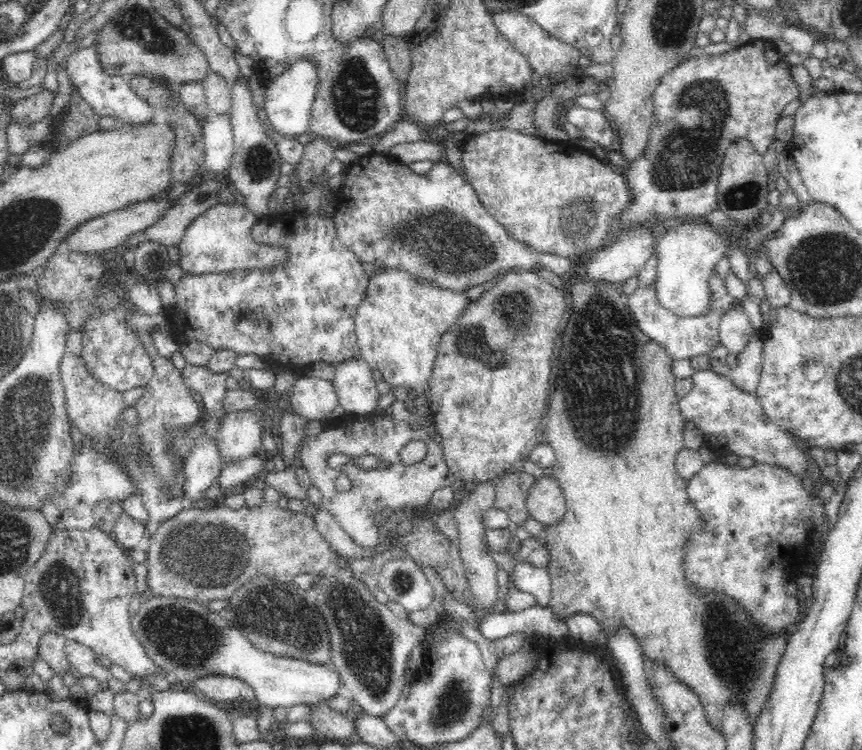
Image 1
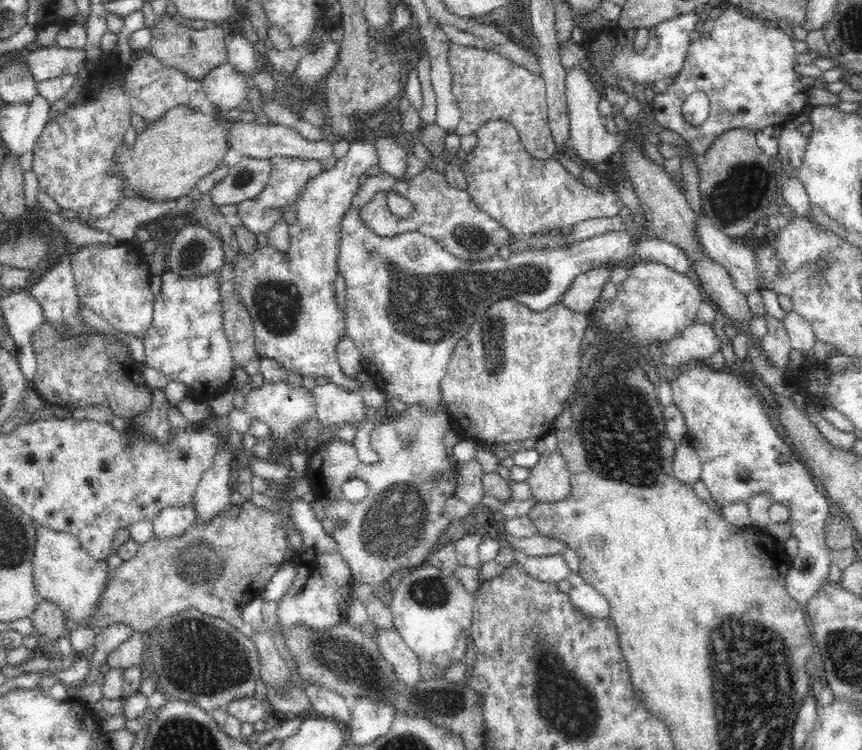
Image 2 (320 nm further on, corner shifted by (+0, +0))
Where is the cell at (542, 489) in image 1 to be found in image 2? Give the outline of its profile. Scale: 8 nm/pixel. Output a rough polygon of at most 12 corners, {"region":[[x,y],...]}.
{"region":[[560,451],[540,455],[527,482],[538,502],[571,495]]}

